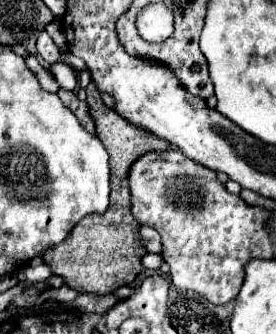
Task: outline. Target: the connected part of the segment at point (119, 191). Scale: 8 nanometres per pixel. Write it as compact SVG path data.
M90 82L86 88L86 102L90 106L90 114L96 122L96 136L102 140L104 148L110 154L110 208L104 214L92 214L82 218L72 234L52 250L46 250L42 256L46 264L54 268L54 274L62 276L68 286L80 292L94 292L94 294L110 294L114 288L130 284L138 272L142 270L142 258L146 248L142 246L140 236L140 222L132 214L132 200L130 200L130 184L128 184L128 168L140 158L142 154L154 150L168 150L172 148L168 142L148 134L146 130L136 130L130 122L124 122L120 114L110 110L102 102L102 94L98 92L96 84Z

